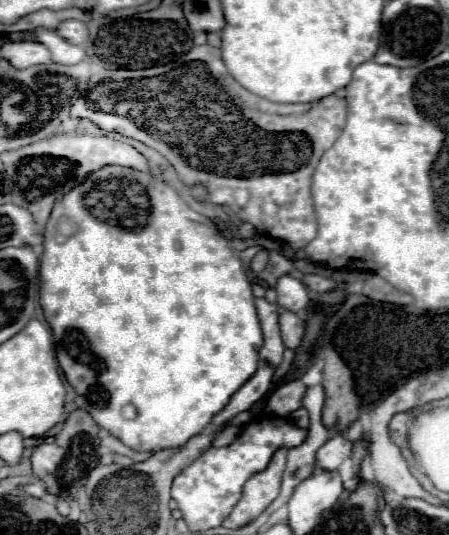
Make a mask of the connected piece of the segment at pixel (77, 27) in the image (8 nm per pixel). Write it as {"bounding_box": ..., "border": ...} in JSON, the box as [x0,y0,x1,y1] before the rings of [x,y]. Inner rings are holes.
{"bounding_box":[55,21,89,45],"border":[[[63,21],[57,29],[55,29],[55,33],[59,35],[59,37],[63,37],[63,39],[67,39],[69,43],[73,43],[73,45],[81,45],[85,39],[87,39],[87,35],[89,35],[89,31],[87,31],[87,25],[85,23],[81,23],[81,21]]]}

